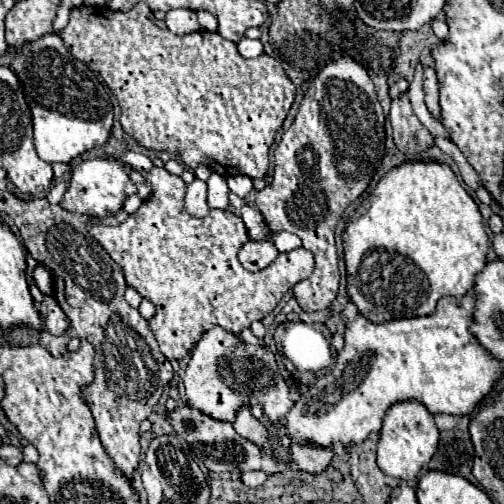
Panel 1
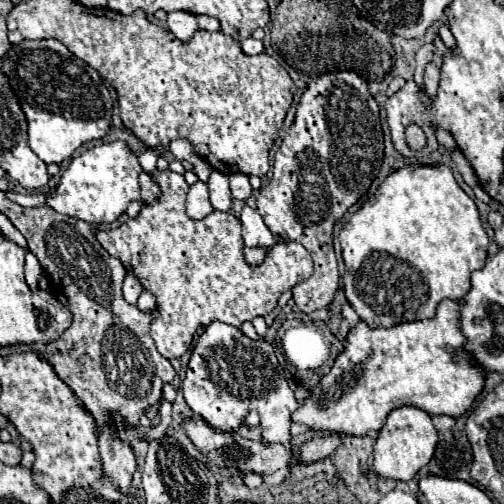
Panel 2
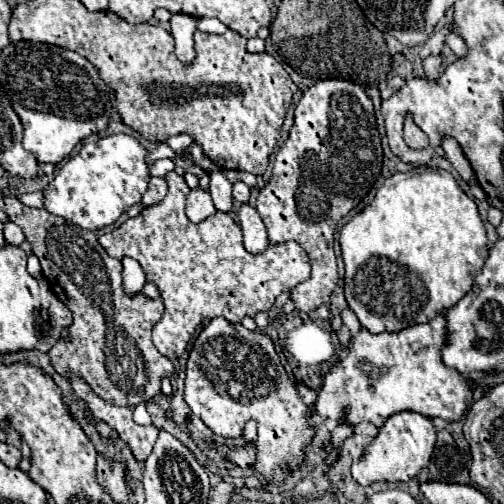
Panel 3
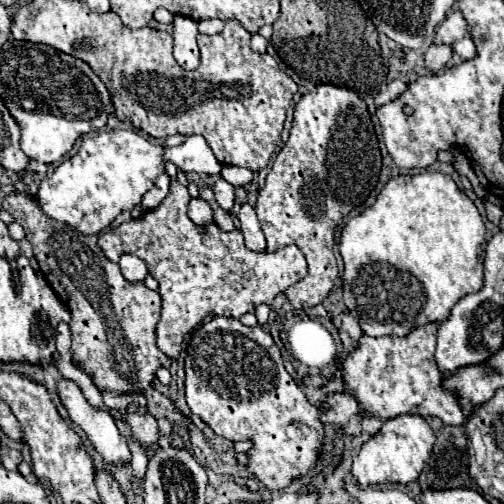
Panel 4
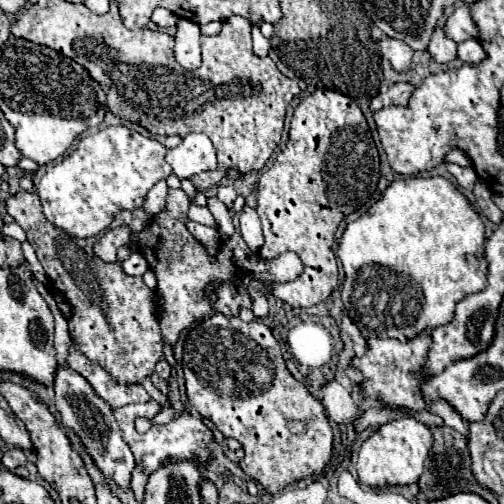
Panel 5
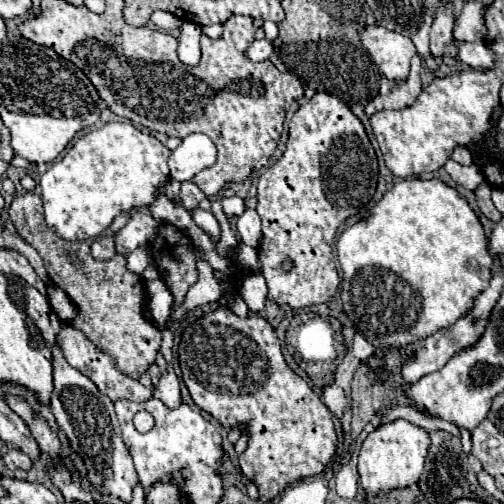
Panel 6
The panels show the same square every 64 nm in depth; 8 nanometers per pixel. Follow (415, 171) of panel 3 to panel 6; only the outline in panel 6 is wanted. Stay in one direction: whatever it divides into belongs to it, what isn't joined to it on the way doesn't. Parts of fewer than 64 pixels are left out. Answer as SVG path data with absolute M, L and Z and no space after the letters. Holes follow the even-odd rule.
M406 178L394 184L370 210L368 218L348 226L338 238L338 260L344 272L344 312L372 346L410 346L440 328L452 326L492 278L492 256L484 228L466 198L438 178Z

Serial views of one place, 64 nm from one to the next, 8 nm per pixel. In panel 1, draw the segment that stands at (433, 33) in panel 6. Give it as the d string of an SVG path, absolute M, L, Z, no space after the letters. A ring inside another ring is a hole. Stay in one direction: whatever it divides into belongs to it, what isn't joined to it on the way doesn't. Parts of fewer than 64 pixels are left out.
M426 68L426 70L424 70L424 92L426 92L428 112L430 112L438 122L442 122L440 104L438 104L438 80L436 80L434 68Z

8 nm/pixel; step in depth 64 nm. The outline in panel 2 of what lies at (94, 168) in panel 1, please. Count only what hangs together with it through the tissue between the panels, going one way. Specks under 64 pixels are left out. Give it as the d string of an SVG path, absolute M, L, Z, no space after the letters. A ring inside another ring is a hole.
M124 142L92 146L80 156L76 156L62 172L58 194L54 198L46 198L46 204L50 204L60 214L68 214L90 224L114 222L132 200L140 200L140 172L142 168L136 160L136 154L130 152Z

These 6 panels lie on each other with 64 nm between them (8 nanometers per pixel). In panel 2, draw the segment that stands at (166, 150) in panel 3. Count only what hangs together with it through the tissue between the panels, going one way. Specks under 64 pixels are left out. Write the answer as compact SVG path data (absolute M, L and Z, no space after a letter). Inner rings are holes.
M154 148L154 150L144 150L144 152L140 152L138 154L138 164L142 166L142 170L144 172L148 172L148 174L152 174L154 170L156 170L156 160L158 160L158 154L160 152L164 152L166 148Z

